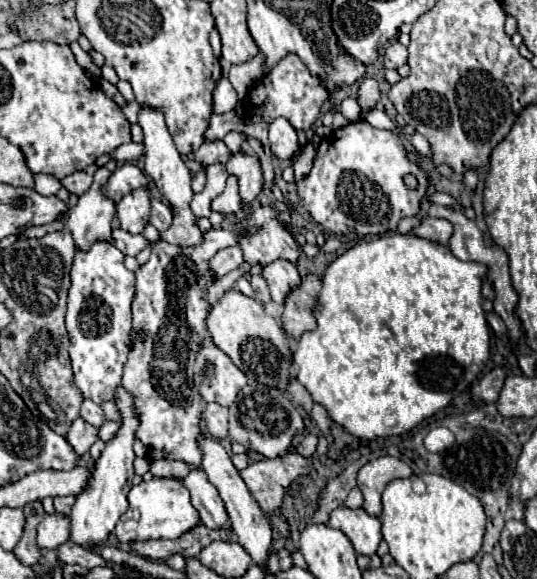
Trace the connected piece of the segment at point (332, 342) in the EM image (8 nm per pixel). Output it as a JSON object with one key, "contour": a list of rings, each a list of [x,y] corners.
{"contour":[[[392,233],[392,235],[380,235],[374,241],[362,241],[348,249],[344,255],[340,255],[336,261],[332,261],[322,277],[322,293],[320,293],[320,305],[316,305],[316,321],[318,329],[308,331],[300,337],[298,349],[294,351],[294,363],[298,367],[298,381],[310,391],[312,399],[320,403],[328,415],[342,425],[346,431],[350,431],[356,437],[362,439],[374,439],[374,437],[390,437],[390,435],[402,435],[416,427],[420,421],[432,417],[436,411],[444,409],[454,397],[458,397],[462,391],[466,391],[472,381],[476,381],[486,367],[490,359],[490,327],[482,309],[482,281],[488,273],[488,267],[474,261],[458,261],[450,247],[440,245],[430,239],[422,239],[414,233]]]}

